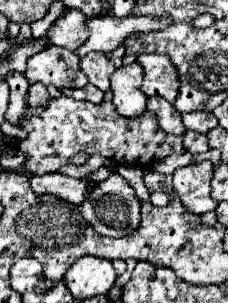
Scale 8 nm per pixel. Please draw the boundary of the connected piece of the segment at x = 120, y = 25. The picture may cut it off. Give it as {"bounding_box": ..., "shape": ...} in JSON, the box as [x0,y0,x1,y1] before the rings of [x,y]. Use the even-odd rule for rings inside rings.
{"bounding_box":[76,16,170,56],"shape":[[[126,16],[126,18],[94,18],[88,20],[90,28],[90,38],[86,40],[84,46],[76,50],[78,56],[86,56],[88,52],[112,52],[126,38],[132,38],[142,32],[152,32],[152,30],[164,30],[170,24],[170,18],[154,18],[154,16]]]}

